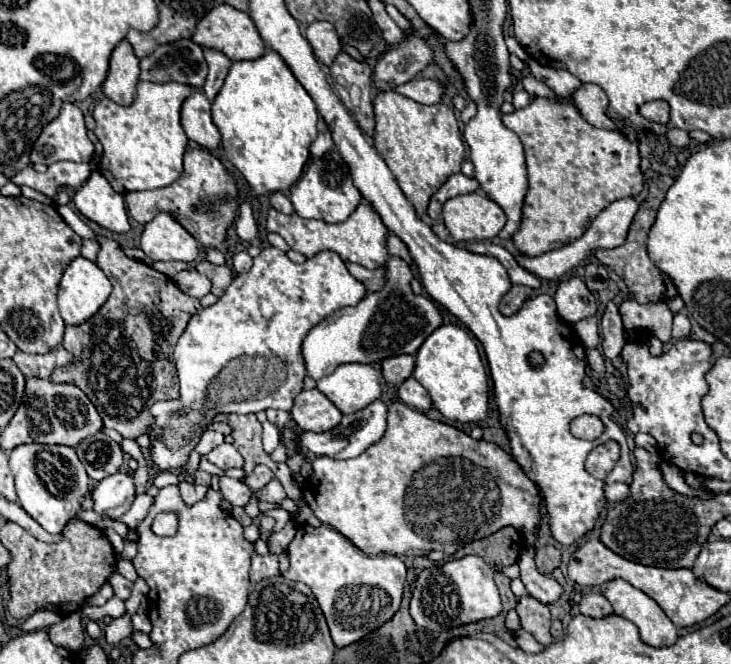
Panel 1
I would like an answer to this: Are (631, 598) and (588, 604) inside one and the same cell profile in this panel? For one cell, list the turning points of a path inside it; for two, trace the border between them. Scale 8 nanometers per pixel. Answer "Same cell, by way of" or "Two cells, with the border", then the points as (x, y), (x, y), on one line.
Two cells, with the border (602, 591), (602, 594), (607, 598), (607, 601), (609, 601), (609, 603), (613, 606), (614, 614)

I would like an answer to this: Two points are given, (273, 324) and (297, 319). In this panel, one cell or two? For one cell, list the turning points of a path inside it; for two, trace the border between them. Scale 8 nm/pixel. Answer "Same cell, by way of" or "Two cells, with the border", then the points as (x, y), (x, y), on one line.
Same cell, by way of (285, 321)

